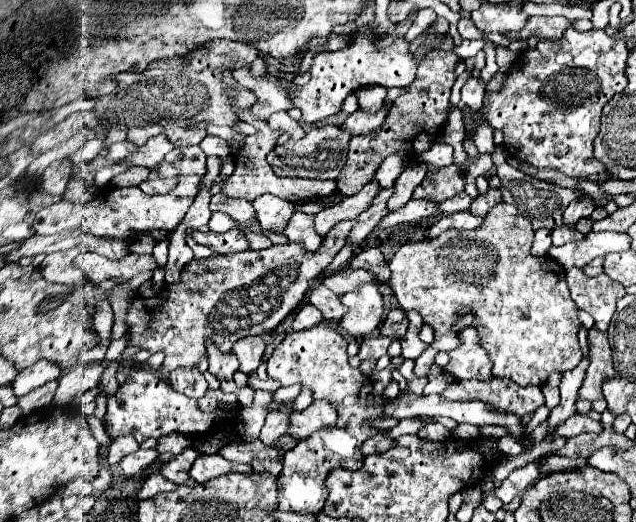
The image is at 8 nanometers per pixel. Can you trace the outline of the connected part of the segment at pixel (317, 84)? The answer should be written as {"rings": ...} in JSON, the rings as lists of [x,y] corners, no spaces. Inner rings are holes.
{"rings":[[[369,27],[357,29],[351,35],[351,43],[333,53],[319,53],[311,65],[311,81],[303,87],[293,85],[297,93],[291,93],[295,107],[303,111],[303,121],[315,123],[329,115],[341,111],[345,97],[351,91],[357,91],[365,85],[383,85],[383,87],[405,87],[416,78],[417,65],[409,49],[411,43],[405,37],[395,39],[389,47],[377,47],[375,31]]]}

